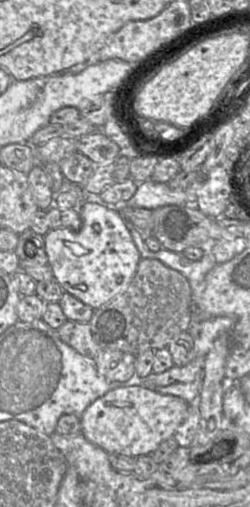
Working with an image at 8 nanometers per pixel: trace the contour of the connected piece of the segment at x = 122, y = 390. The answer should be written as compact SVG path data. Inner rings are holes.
M141 384L115 387L91 403L80 415L81 434L108 454L150 455L161 442L174 436L189 414L189 403Z

